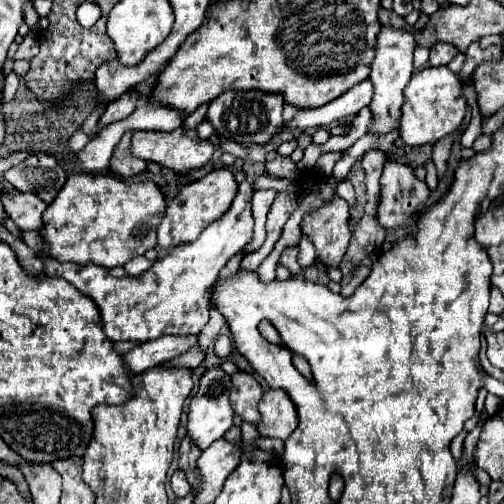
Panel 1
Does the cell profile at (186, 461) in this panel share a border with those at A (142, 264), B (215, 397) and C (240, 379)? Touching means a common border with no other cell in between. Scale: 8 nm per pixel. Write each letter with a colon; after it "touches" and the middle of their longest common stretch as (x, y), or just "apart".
A: apart
B: touches (194, 442)
C: apart

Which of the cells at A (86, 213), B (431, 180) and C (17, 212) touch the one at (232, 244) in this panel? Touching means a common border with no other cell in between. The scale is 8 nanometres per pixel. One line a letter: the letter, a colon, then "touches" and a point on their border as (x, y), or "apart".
A: touches (68, 261)
B: apart
C: touches (31, 230)

